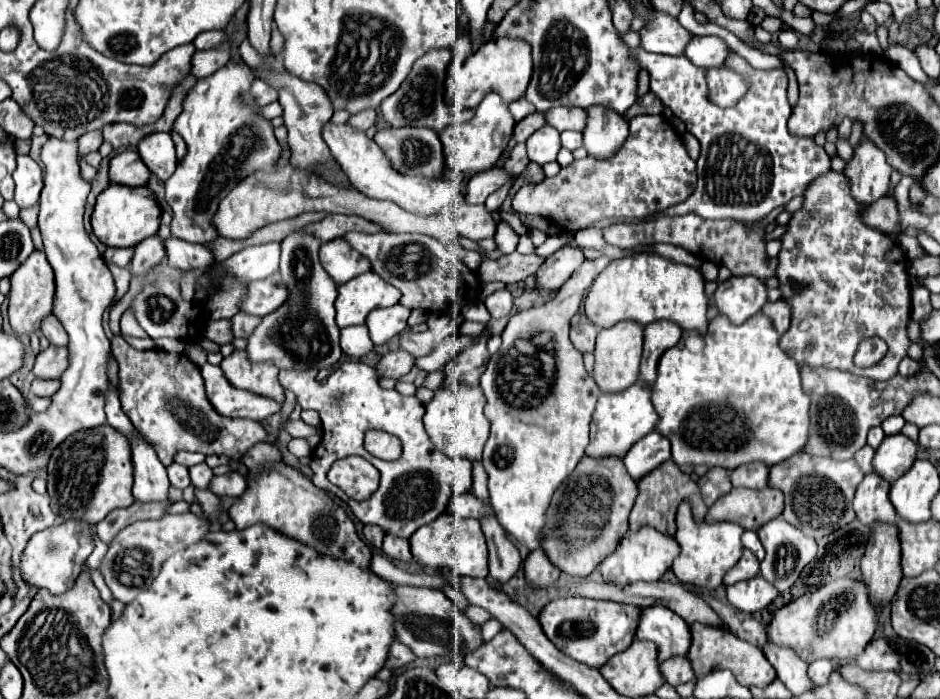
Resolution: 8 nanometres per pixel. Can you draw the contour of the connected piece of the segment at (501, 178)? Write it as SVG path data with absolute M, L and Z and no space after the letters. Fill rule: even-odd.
M492 167L488 171L482 171L482 173L476 173L470 183L468 183L468 201L472 203L478 203L478 201L484 201L482 197L494 193L496 189L500 189L506 181L510 181L510 173L506 173L504 167ZM478 191L480 191L480 197L478 197Z

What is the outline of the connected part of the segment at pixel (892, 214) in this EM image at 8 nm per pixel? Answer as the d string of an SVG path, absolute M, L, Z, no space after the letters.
M882 197L864 211L864 223L882 229L888 235L898 235L898 207L892 197Z

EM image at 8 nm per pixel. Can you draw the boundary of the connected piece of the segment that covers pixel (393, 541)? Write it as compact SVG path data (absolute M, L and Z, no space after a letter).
M390 533L384 535L382 551L384 551L388 557L392 557L392 559L402 559L402 561L410 561L410 559L412 559L408 539L402 539L402 537L396 537L396 535L390 535Z

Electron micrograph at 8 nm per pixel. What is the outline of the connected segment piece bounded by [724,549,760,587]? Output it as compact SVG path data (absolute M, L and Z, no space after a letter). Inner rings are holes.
M744 549L742 559L726 573L724 585L728 587L728 585L734 585L734 583L738 583L738 581L752 579L752 577L758 575L758 573L760 573L760 563L758 563L758 559L756 559L748 549Z

